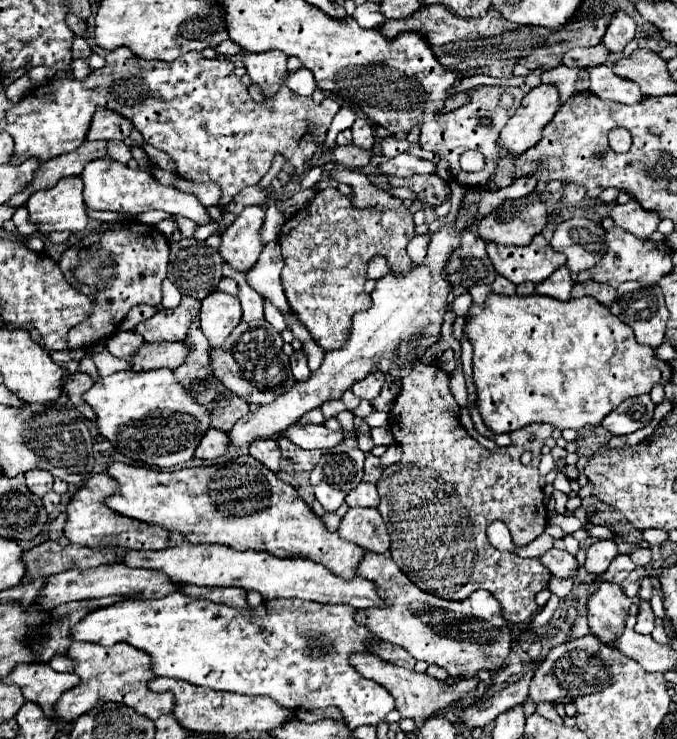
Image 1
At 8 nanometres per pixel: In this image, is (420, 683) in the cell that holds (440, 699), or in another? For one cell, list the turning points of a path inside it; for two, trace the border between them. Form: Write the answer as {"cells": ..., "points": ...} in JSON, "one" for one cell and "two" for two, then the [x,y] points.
{"cells":"one","points":[[427,697]]}

